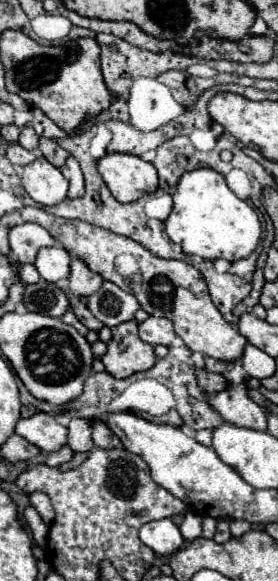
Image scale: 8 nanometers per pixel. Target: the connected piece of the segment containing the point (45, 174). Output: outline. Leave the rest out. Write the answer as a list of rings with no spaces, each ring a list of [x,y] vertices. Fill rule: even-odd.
[[[38,157],[36,161],[24,165],[22,185],[26,193],[38,201],[40,205],[56,205],[66,199],[68,181],[46,157]]]

